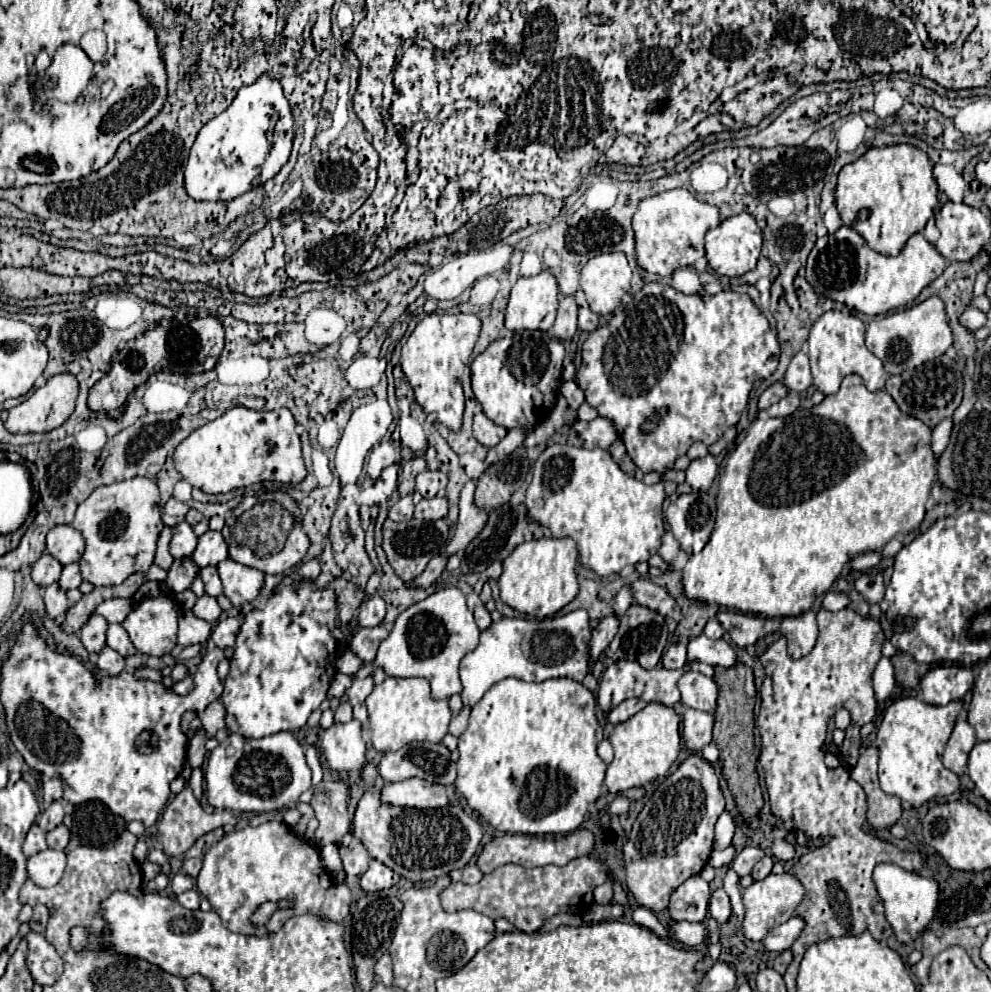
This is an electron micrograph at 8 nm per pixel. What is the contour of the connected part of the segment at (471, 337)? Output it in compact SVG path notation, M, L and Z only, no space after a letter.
M431 313L417 323L415 331L409 335L407 343L401 349L401 369L407 375L409 385L413 387L415 401L425 413L435 413L437 421L451 431L461 429L465 409L461 375L473 353L473 345L477 343L479 329L481 321L477 315Z

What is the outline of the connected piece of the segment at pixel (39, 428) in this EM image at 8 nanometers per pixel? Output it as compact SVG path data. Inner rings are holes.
M71 373L53 375L43 387L35 389L31 397L27 397L23 403L7 411L7 419L5 419L7 431L9 433L47 433L51 429L61 427L75 409L77 393L79 393L79 383Z

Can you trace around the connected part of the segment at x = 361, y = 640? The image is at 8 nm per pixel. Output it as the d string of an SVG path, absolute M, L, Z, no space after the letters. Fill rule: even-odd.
M383 625L371 627L371 629L359 629L349 645L349 649L365 663L371 663L375 659L379 643L389 635L389 631Z

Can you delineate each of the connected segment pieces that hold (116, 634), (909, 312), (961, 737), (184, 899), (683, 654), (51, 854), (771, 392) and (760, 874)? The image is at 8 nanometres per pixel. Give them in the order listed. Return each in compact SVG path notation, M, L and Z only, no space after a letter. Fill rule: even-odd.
M109 625L109 631L107 631L107 645L111 649L115 649L119 655L123 657L129 657L129 655L135 655L137 649L133 647L127 631L121 627L121 625Z
M933 295L909 309L873 319L867 325L865 345L873 355L883 359L887 373L891 375L903 373L905 369L913 369L919 363L925 363L943 355L953 345L953 335L945 317L943 301Z
M959 719L953 727L953 733L951 733L951 739L947 741L945 745L945 753L943 753L943 765L947 769L951 769L953 773L961 775L967 767L967 757L969 757L969 751L973 749L975 745L975 729Z
M189 889L177 895L177 901L185 907L185 909L199 909L199 891L197 889Z
M681 643L671 645L661 657L661 663L667 669L679 669L679 667L683 667L685 661L687 661L687 651L685 651L685 645L681 645Z
M45 849L27 859L27 877L39 887L53 887L65 871L65 853Z
M781 381L773 383L771 387L767 387L767 389L761 393L761 397L759 397L759 409L767 409L771 403L777 403L777 401L783 399L787 393L789 393L789 389L785 387L785 383L781 383Z
M763 857L761 861L757 861L757 865L751 871L753 879L765 879L771 873L771 867L773 867L773 857Z

